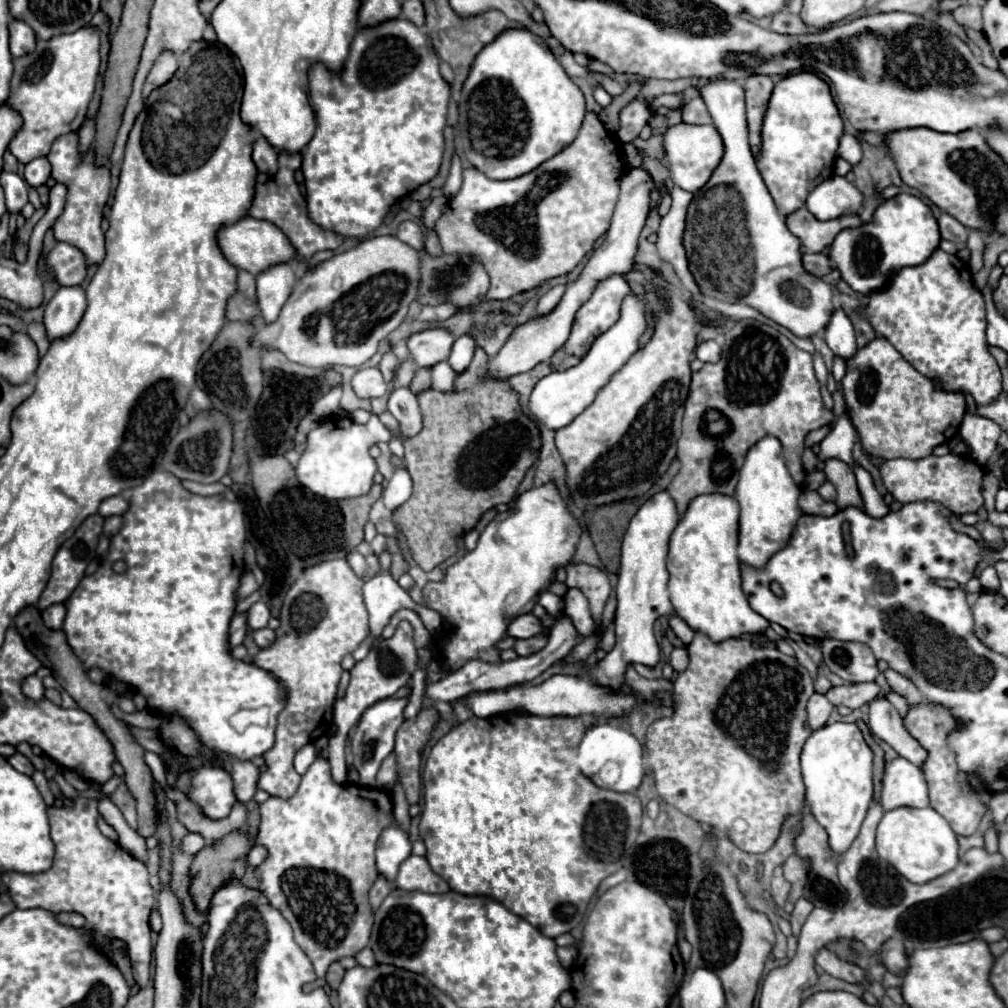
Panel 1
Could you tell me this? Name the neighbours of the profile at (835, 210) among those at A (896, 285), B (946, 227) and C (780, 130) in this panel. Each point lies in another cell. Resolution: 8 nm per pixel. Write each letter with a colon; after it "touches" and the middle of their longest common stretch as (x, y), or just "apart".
A: apart
B: apart
C: touches (812, 189)

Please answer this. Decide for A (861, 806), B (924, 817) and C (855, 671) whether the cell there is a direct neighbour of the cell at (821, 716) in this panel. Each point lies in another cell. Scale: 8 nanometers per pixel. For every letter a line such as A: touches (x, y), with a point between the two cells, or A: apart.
A: touches (820, 727)
B: apart
C: apart

